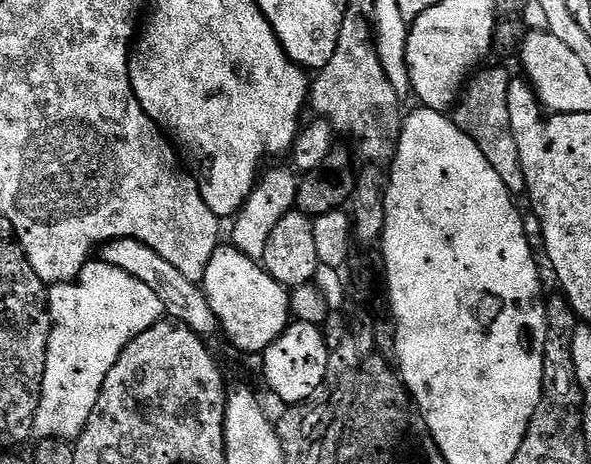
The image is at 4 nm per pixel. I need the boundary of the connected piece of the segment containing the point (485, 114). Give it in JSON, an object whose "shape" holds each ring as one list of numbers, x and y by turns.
{"shape":[[503,67,480,68,469,80,453,111,453,120,459,130,469,134,480,147,482,154,493,166,512,196,522,196,527,189,524,168,518,154,517,141,509,118,508,91,513,75]]}

